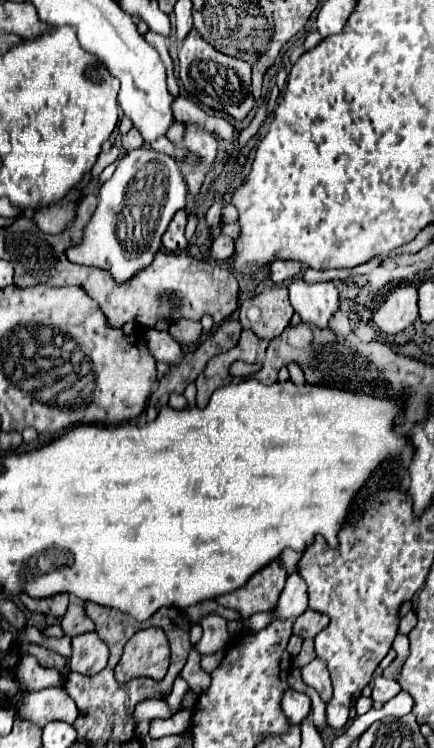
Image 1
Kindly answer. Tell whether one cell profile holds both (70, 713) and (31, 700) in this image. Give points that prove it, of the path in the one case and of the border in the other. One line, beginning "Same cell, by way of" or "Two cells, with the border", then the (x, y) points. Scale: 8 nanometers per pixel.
Same cell, by way of (52, 713)

